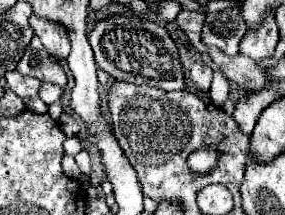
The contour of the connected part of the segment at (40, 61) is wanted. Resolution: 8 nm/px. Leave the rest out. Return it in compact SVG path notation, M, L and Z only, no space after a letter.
M33 37L27 51L23 53L19 65L17 65L17 71L21 75L27 75L27 77L35 77L39 81L51 81L59 87L65 87L67 83L67 77L65 77L65 71L61 67L59 61L55 61L47 49L41 45L39 37Z

